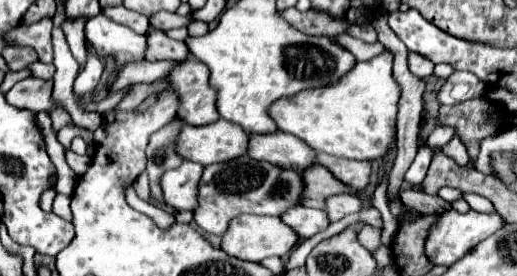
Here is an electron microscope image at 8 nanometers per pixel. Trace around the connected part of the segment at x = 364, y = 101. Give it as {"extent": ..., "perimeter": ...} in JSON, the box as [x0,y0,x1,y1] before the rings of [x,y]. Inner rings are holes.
{"extent":[269,53,399,161],"perimeter":[[[383,53],[371,61],[355,63],[339,81],[323,87],[303,89],[291,97],[281,97],[269,107],[269,117],[279,131],[291,133],[317,153],[333,157],[373,161],[385,157],[395,135],[395,115],[399,85],[391,75],[393,55]]]}

